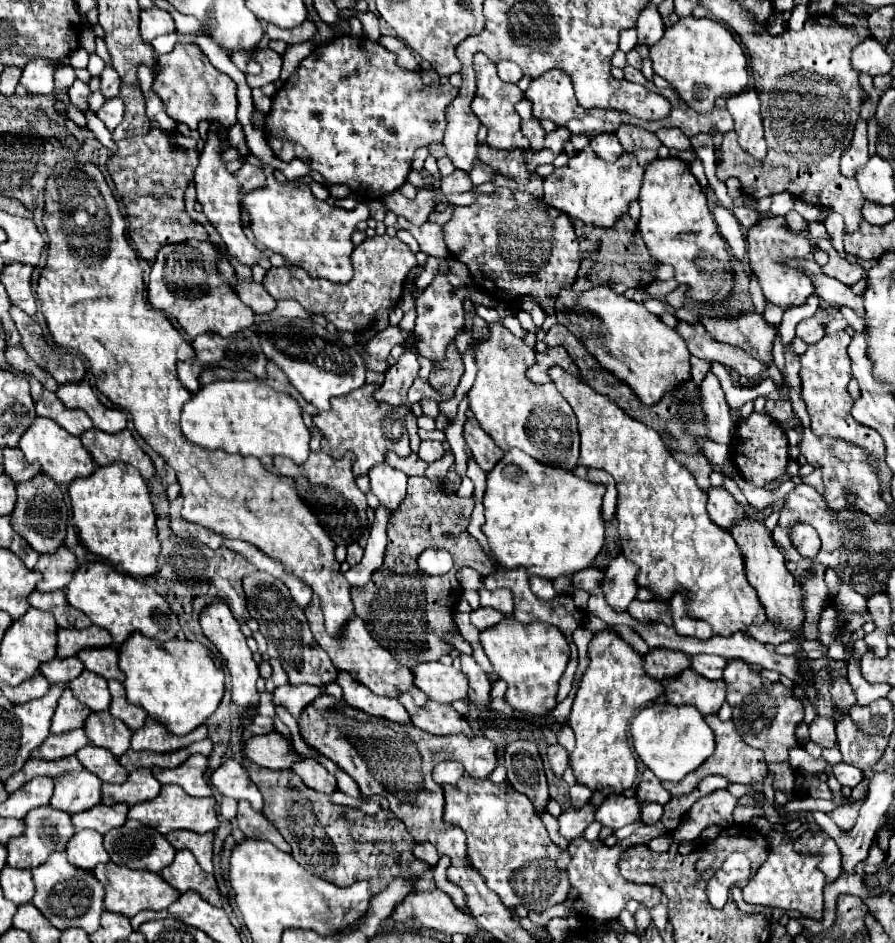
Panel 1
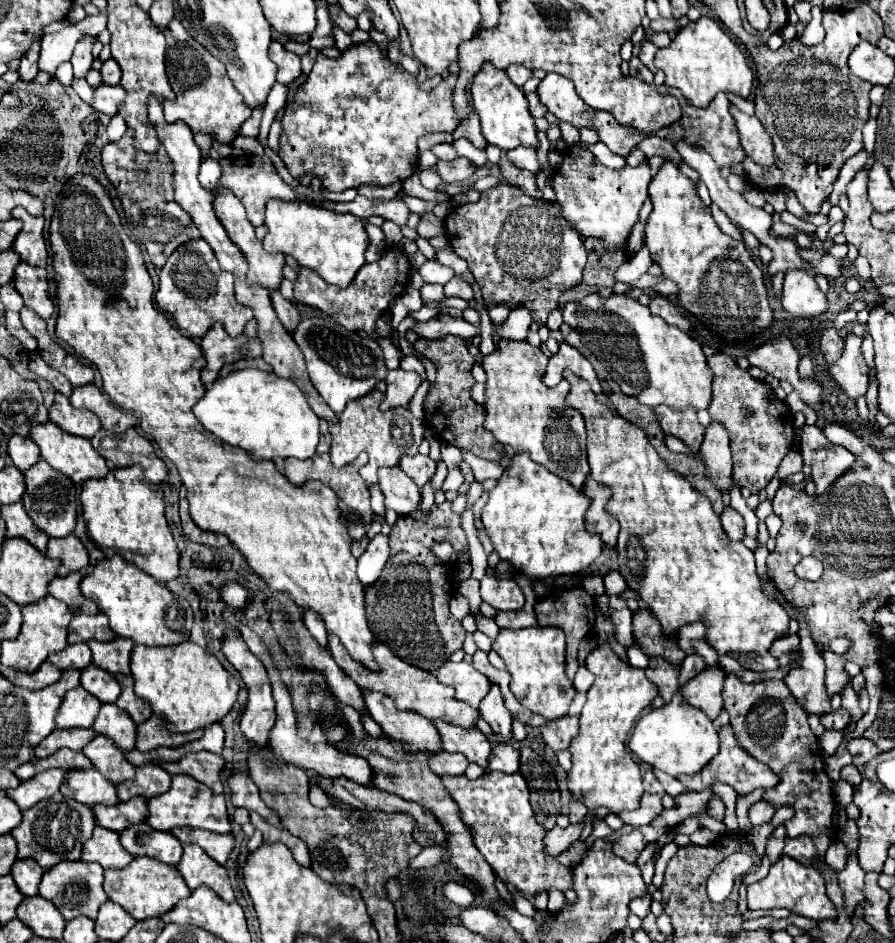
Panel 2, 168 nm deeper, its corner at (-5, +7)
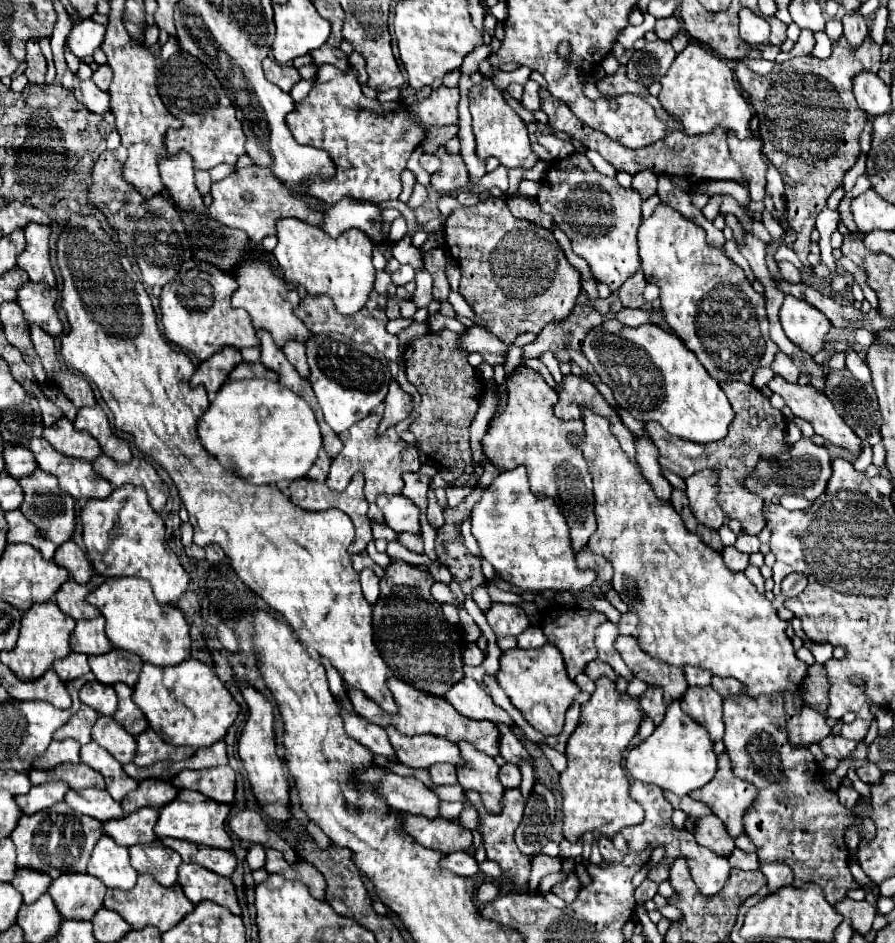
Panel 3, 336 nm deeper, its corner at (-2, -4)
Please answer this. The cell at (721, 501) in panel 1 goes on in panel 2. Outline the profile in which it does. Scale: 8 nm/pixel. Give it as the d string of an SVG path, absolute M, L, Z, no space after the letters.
M726 506L720 516L722 528L728 534L730 540L742 540L744 536L744 518L740 512L736 512L732 506Z

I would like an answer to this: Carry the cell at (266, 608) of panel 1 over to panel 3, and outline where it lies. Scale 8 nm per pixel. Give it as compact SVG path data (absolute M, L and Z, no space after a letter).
M341 707L341 715L343 715L343 719L345 719L347 735L351 735L355 741L359 741L359 743L365 745L367 749L371 749L375 755L395 757L395 749L391 747L385 729L375 727L373 723L367 723L367 719L363 719L361 715L347 713L343 707Z

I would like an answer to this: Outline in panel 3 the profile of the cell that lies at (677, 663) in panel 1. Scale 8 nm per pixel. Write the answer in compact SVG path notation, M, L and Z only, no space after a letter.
M649 687L649 689L645 691L643 699L641 699L641 709L643 709L643 713L645 713L647 717L653 719L653 723L655 723L655 727L657 727L657 725L663 721L665 709L667 709L667 705L665 705L665 701L663 701L663 691L661 691L659 687Z

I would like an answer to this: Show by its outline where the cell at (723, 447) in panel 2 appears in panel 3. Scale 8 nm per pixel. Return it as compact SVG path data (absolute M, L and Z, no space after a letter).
M705 469L701 473L691 475L687 481L687 497L691 503L691 511L699 525L711 527L717 531L725 523L725 515L717 505L717 473L715 469Z

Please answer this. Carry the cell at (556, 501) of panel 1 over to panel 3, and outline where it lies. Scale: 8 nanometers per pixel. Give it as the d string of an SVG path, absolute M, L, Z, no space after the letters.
M517 467L513 471L501 473L495 481L485 489L481 501L473 507L471 533L479 543L483 559L487 559L495 571L509 585L519 587L521 591L581 591L595 581L595 571L579 571L575 563L575 553L569 539L567 521L551 497L535 497L529 489L525 467Z

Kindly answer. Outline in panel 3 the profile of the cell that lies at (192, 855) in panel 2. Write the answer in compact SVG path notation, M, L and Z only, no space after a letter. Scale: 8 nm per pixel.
M181 863L179 885L183 887L187 899L193 905L201 901L213 901L227 907L231 913L241 915L241 907L235 895L235 885L227 877L215 875L213 871L207 871L197 863Z

